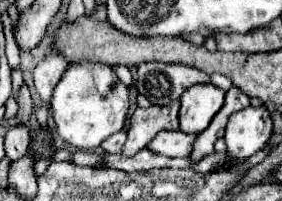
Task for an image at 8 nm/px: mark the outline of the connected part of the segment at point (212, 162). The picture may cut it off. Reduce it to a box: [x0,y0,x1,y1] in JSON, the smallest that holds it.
[196,152,226,173]

